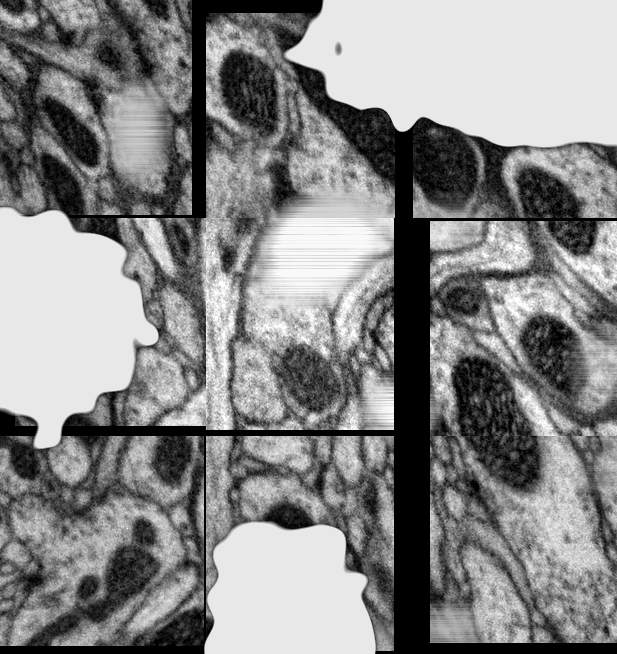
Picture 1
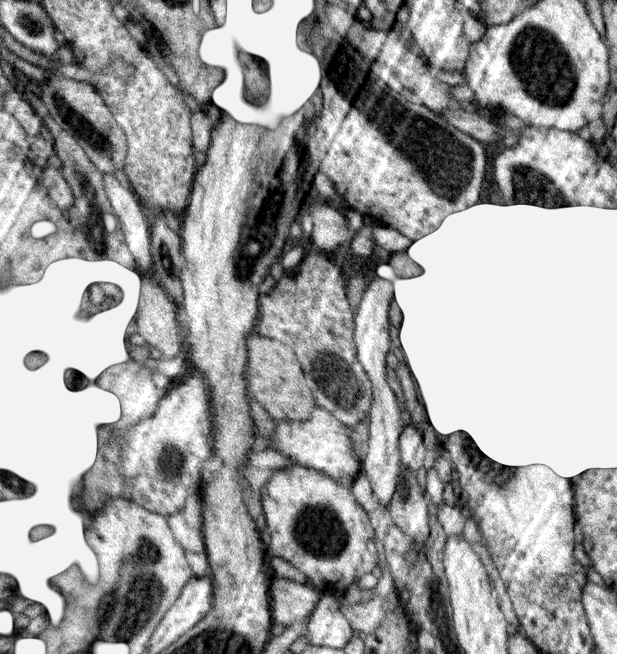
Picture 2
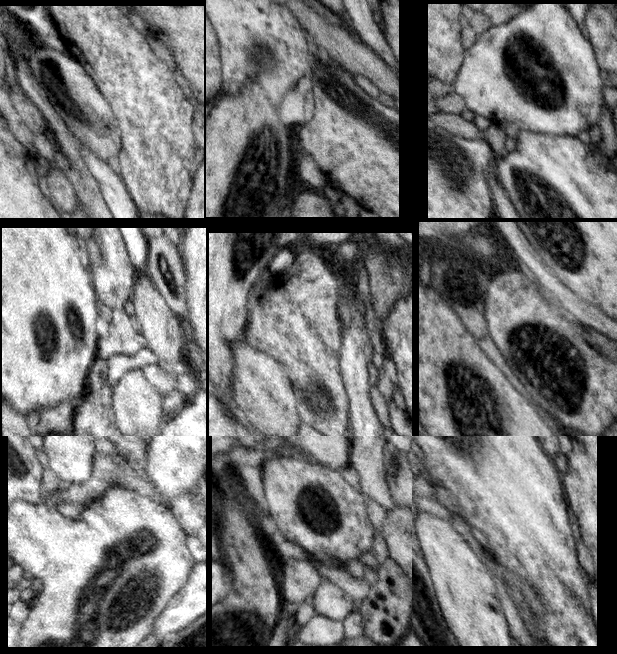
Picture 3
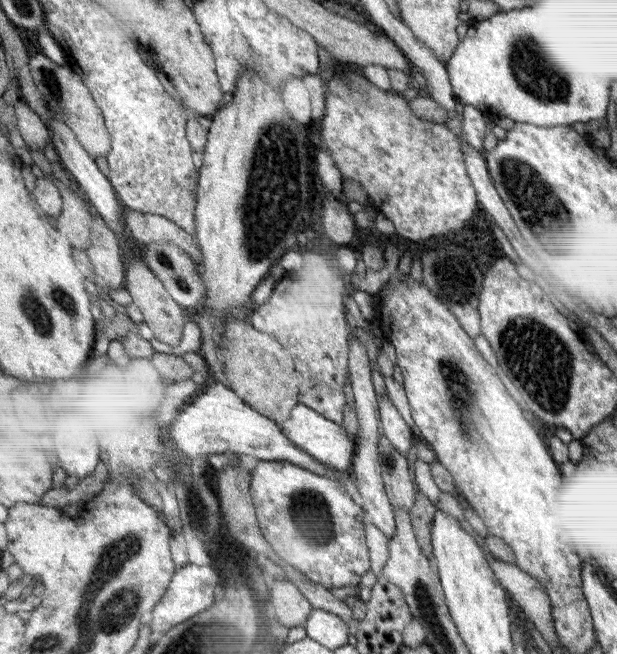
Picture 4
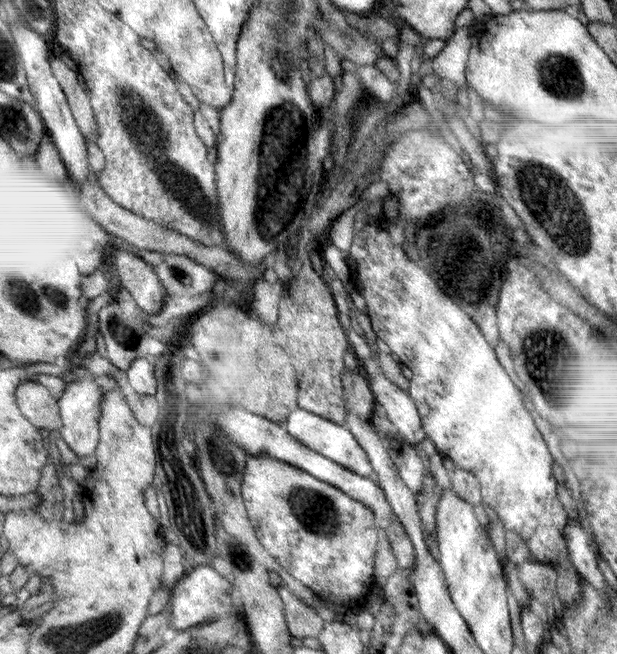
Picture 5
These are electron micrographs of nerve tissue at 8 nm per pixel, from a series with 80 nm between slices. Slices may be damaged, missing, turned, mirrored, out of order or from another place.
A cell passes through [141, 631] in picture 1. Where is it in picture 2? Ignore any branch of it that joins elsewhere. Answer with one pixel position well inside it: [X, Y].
[196, 600]

